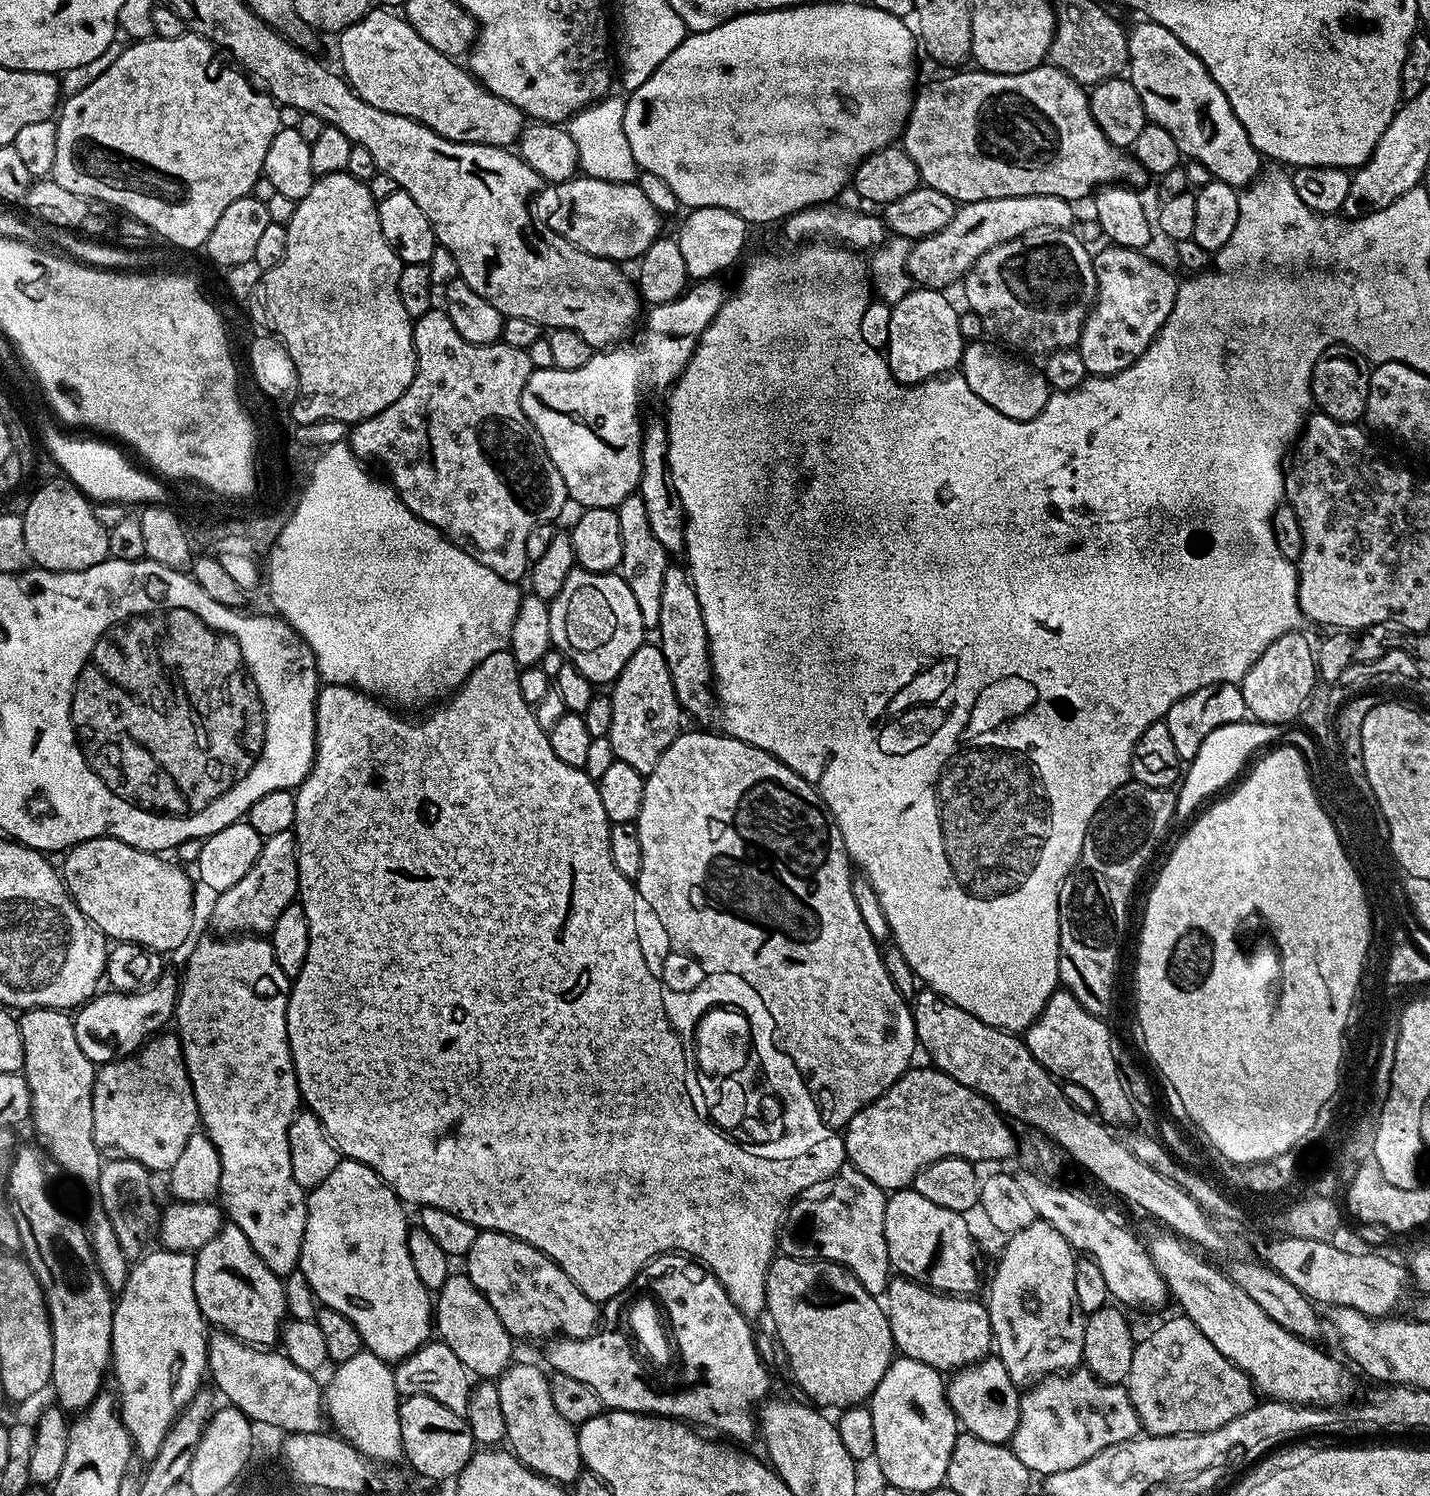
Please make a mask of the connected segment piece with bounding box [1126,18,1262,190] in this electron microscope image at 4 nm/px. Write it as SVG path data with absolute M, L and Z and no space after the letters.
M1147 18L1139 22L1127 29L1126 76L1134 90L1138 90L1149 121L1170 130L1181 153L1188 160L1202 162L1212 179L1226 182L1237 190L1251 184L1262 171L1262 157L1250 142L1242 122L1238 122L1238 114L1234 114L1218 82L1214 82L1203 62L1174 38L1166 26Z

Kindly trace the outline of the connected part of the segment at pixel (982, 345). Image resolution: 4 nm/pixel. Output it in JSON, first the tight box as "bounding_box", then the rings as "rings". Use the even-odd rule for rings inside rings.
{"bounding_box":[958,340,1050,420],"rings":[[[984,340],[965,343],[964,357],[960,359],[958,372],[966,378],[970,390],[974,390],[974,394],[978,394],[978,398],[982,398],[986,406],[994,406],[998,414],[1006,414],[1006,418],[1029,420],[1042,414],[1042,406],[1046,406],[1050,395],[1048,379],[1045,378],[1043,371],[1036,369],[1035,372],[1030,365],[1007,356],[1012,354],[1003,347],[988,343]]]}

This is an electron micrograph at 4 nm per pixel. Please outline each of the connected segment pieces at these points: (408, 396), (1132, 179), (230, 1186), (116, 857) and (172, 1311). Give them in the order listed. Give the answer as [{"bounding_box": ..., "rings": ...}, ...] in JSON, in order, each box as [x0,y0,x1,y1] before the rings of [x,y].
[{"bounding_box":[350,310,568,582],"rings":[[[433,310],[415,317],[412,325],[412,337],[414,338],[414,350],[416,351],[416,373],[410,382],[410,386],[406,386],[402,398],[398,398],[398,402],[386,406],[386,410],[366,418],[358,424],[351,425],[352,438],[350,438],[350,445],[352,455],[364,462],[373,460],[374,463],[381,464],[384,467],[385,474],[383,473],[383,475],[386,477],[387,483],[392,485],[392,489],[399,494],[401,502],[418,519],[434,526],[466,554],[470,554],[470,558],[482,562],[482,566],[494,570],[494,574],[498,574],[498,578],[520,582],[520,579],[523,576],[525,579],[530,572],[530,561],[526,554],[526,538],[530,536],[530,530],[534,530],[534,526],[541,517],[548,522],[555,521],[555,516],[563,510],[564,504],[566,505],[568,500],[568,491],[562,482],[562,474],[558,474],[558,470],[550,462],[550,458],[544,453],[544,449],[540,447],[540,441],[536,439],[536,433],[532,430],[532,423],[526,418],[526,414],[522,410],[522,390],[534,370],[527,351],[514,346],[506,346],[502,342],[494,344],[466,342],[462,338],[462,334],[458,334],[458,330],[454,330],[450,318],[443,310]]]},{"bounding_box":[902,62,1150,204],"rings":[[[1050,62],[1037,66],[1034,70],[1026,70],[1022,74],[994,74],[983,70],[956,70],[951,74],[944,74],[941,80],[928,84],[915,93],[912,109],[908,115],[908,122],[902,129],[902,147],[906,154],[913,160],[923,187],[933,188],[942,194],[946,194],[952,200],[969,204],[975,200],[986,198],[1010,198],[1011,196],[1053,196],[1069,202],[1077,202],[1083,196],[1091,197],[1093,193],[1105,186],[1141,186],[1150,180],[1149,173],[1144,171],[1140,163],[1136,161],[1125,149],[1117,148],[1102,134],[1098,122],[1094,122],[1094,114],[1090,110],[1088,101],[1089,93],[1085,85],[1078,83],[1070,74],[1066,74],[1061,68],[1055,68]]]},{"bounding_box":[174,934,308,1278],"rings":[[[236,934],[231,938],[216,938],[220,940],[200,940],[191,945],[192,953],[184,964],[184,973],[178,976],[178,991],[176,994],[176,1014],[174,1017],[175,1031],[180,1037],[184,1049],[184,1066],[188,1069],[188,1080],[192,1083],[192,1093],[200,1111],[200,1124],[206,1129],[206,1135],[214,1142],[218,1150],[218,1158],[222,1162],[222,1178],[220,1179],[219,1203],[226,1213],[227,1219],[236,1224],[250,1238],[250,1246],[274,1270],[274,1274],[281,1278],[288,1278],[291,1272],[297,1271],[302,1250],[302,1238],[306,1226],[308,1202],[305,1189],[294,1182],[294,1170],[290,1170],[290,1142],[288,1128],[296,1119],[302,1108],[300,1087],[296,1081],[296,1071],[292,1061],[292,1051],[288,1045],[288,1027],[286,1026],[286,1010],[288,1009],[288,993],[290,991],[290,977],[278,966],[278,958],[274,958],[271,939],[261,938],[256,934]]]},{"bounding_box":[62,836,196,954],"rings":[[[99,836],[73,844],[66,853],[62,875],[72,901],[109,941],[146,946],[161,954],[169,954],[184,943],[189,943],[188,935],[196,920],[196,900],[192,897],[193,877],[188,877],[179,863],[171,859],[168,861],[168,858],[155,852],[138,850],[126,842],[118,842],[118,838],[113,836]]]},{"bounding_box":[111,1250,208,1462],"rings":[[[167,1250],[145,1251],[129,1267],[123,1288],[112,1310],[111,1375],[116,1375],[115,1395],[118,1397],[120,1421],[126,1426],[137,1457],[147,1462],[158,1454],[158,1446],[166,1438],[170,1426],[180,1416],[182,1409],[201,1391],[208,1367],[208,1341],[206,1321],[194,1298],[195,1255],[190,1252]]]}]

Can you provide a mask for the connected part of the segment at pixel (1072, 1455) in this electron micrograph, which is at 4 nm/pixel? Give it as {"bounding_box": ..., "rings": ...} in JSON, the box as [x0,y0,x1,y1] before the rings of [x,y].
{"bounding_box":[1010,1366,1141,1478],"rings":[[[1077,1366],[1063,1374],[1044,1376],[1031,1387],[1023,1389],[1010,1447],[1029,1474],[1036,1475],[1037,1472],[1037,1477],[1043,1478],[1070,1470],[1073,1466],[1082,1466],[1082,1462],[1086,1462],[1086,1458],[1094,1458],[1098,1450],[1106,1450],[1106,1446],[1114,1446],[1114,1442],[1139,1437],[1141,1432],[1140,1419],[1130,1402],[1127,1387],[1124,1384],[1104,1384],[1093,1372]]]}

